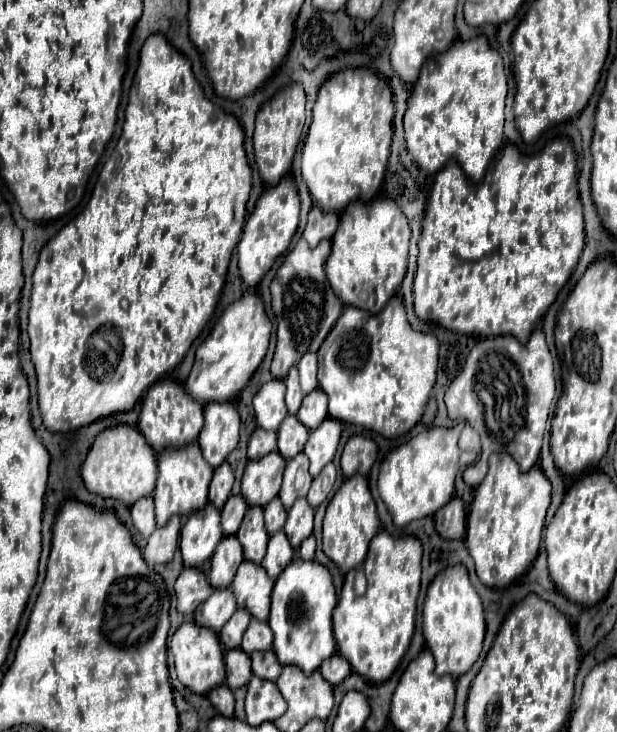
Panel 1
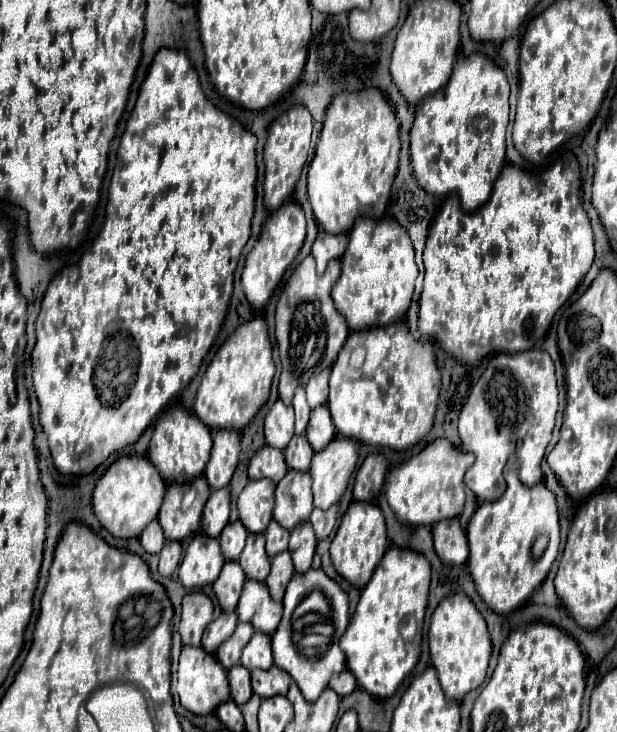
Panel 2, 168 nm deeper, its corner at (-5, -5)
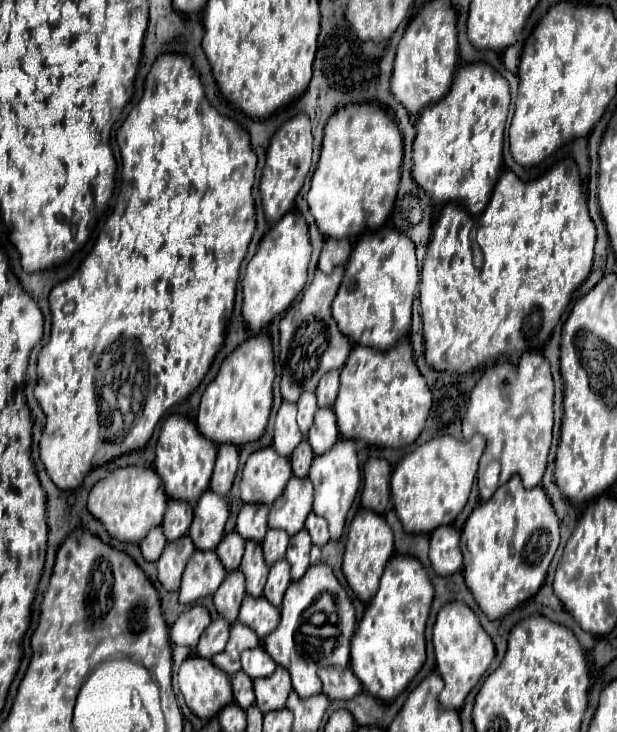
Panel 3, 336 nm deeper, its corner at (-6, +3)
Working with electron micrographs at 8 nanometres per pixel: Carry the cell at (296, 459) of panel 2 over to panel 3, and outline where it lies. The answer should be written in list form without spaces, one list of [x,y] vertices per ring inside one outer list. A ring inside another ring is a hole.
[[[304,439],[304,441],[296,447],[296,451],[290,455],[290,463],[292,463],[292,471],[294,471],[294,475],[300,477],[300,479],[308,477],[312,459],[314,459],[312,447],[310,447],[310,443]]]

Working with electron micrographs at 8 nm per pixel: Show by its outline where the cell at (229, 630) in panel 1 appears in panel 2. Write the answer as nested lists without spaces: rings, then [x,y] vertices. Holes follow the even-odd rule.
[[[239,623],[237,629],[235,629],[235,633],[233,633],[225,643],[221,643],[221,647],[217,649],[215,657],[217,657],[217,661],[219,661],[225,669],[231,669],[233,665],[239,663],[241,651],[243,651],[243,647],[247,645],[247,641],[251,639],[253,631],[255,631],[255,629],[253,629],[249,623]]]

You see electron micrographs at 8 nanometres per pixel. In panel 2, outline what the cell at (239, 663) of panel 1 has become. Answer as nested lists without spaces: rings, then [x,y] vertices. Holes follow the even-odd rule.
[[[235,665],[229,669],[229,687],[231,687],[231,699],[237,705],[243,705],[253,695],[251,689],[251,673],[243,665]]]

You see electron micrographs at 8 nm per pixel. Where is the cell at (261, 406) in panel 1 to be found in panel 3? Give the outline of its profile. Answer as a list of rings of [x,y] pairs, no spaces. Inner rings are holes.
[[[284,401],[282,407],[278,409],[276,413],[276,421],[274,421],[274,443],[272,447],[288,457],[302,441],[302,433],[298,429],[298,423],[296,423],[296,405],[294,403],[288,403]]]

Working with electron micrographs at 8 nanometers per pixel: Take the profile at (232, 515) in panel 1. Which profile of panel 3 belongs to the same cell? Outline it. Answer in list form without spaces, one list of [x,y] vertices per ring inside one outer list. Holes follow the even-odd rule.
[[[234,531],[220,541],[216,553],[218,553],[218,557],[220,557],[220,561],[228,573],[236,571],[240,567],[242,555],[244,555],[244,539]]]

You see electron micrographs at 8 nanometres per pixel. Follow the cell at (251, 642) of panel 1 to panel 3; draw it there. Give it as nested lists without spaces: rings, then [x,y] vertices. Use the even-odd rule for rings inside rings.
[[[256,647],[254,651],[242,653],[242,669],[250,679],[270,677],[276,669],[276,663],[270,659],[270,655],[264,653],[262,647]]]

